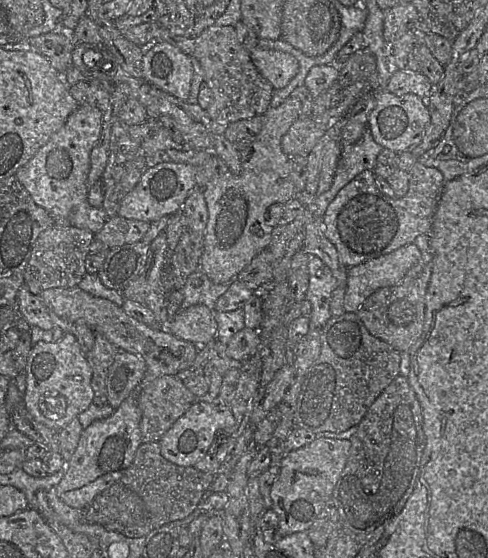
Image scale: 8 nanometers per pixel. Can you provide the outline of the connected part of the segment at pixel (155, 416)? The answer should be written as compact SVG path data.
M162 375L143 383L136 390L141 410L140 430L143 443L159 442L197 400L182 380L172 375Z

